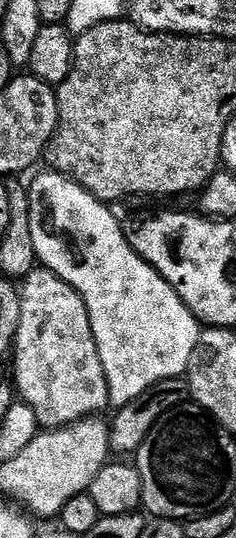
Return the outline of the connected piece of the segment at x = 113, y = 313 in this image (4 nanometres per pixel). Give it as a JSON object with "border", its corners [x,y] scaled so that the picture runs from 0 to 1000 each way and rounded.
{"border":[[[195,316],[148,336],[127,336],[123,362],[131,366],[131,426],[140,428],[140,457],[148,459],[148,472],[161,489],[178,493],[203,506],[237,506],[280,528],[309,532],[309,539],[326,539],[326,546],[360,561],[369,582],[377,584],[377,599],[394,613],[394,628],[411,636],[411,651],[419,664],[436,675],[445,688],[445,703],[453,716],[470,727],[470,751],[487,755],[517,755],[564,747],[597,732],[614,732],[653,714],[674,714],[691,706],[733,706],[771,701],[788,693],[801,673],[818,665],[818,651],[835,643],[835,628],[852,615],[847,597],[826,593],[805,576],[775,567],[775,556],[742,545],[725,535],[725,526],[699,515],[640,496],[555,461],[555,448],[538,444],[538,433],[525,418],[504,418],[504,409],[466,394],[458,381],[432,372],[415,372],[407,364],[360,355],[360,351],[322,342],[292,327],[263,327],[250,320],[229,316]]]}

